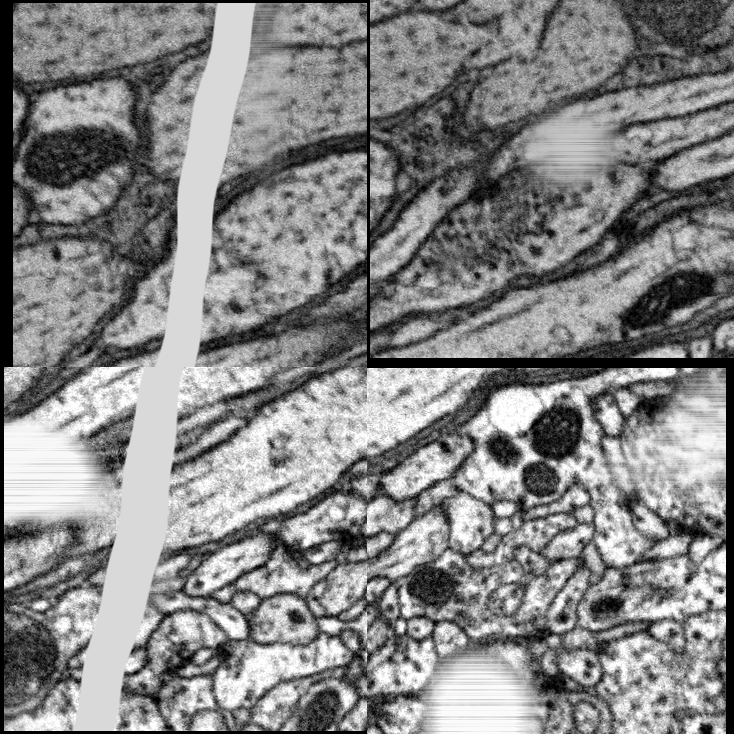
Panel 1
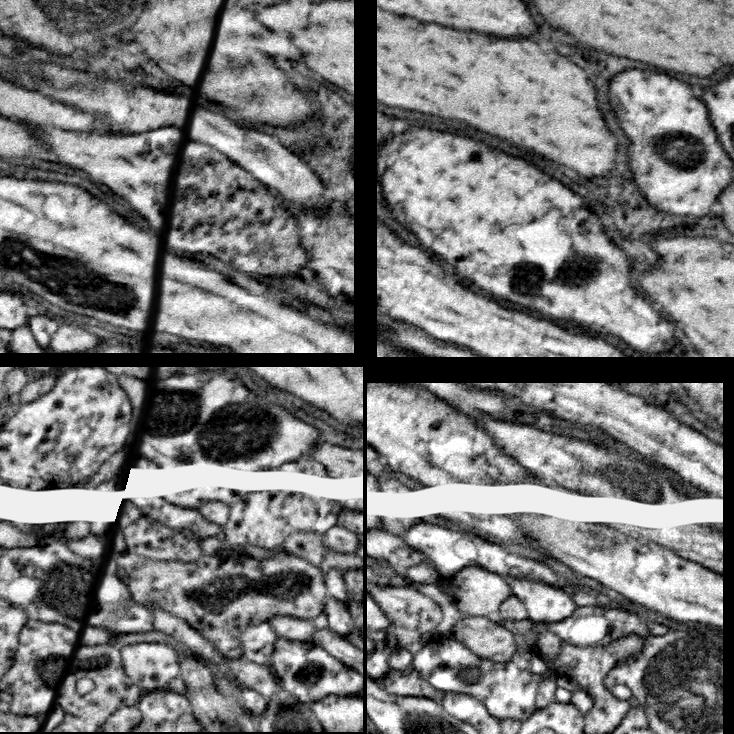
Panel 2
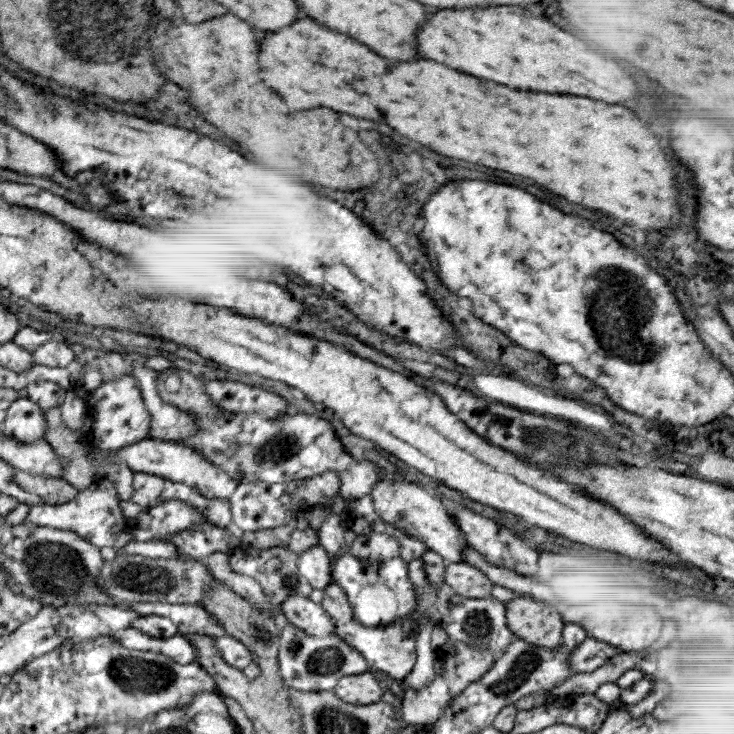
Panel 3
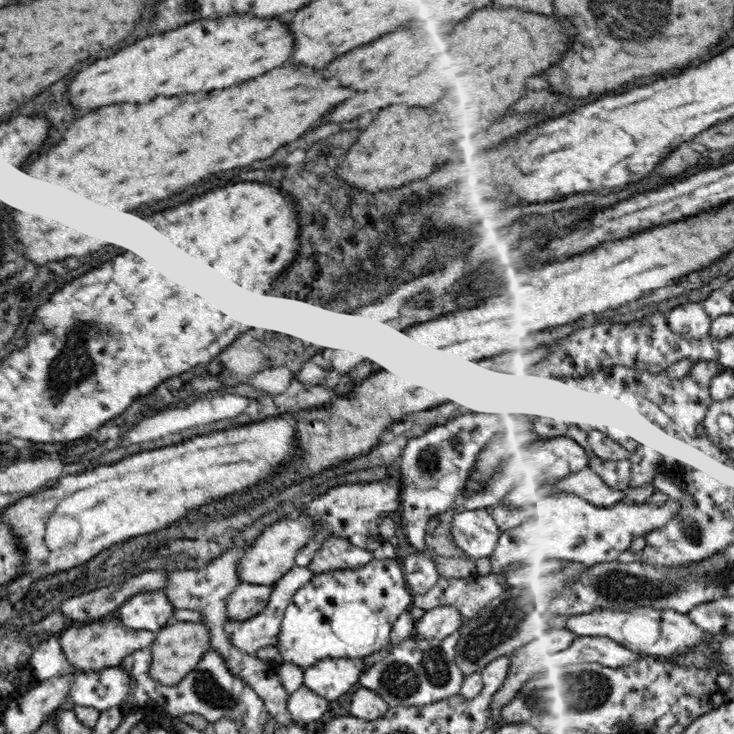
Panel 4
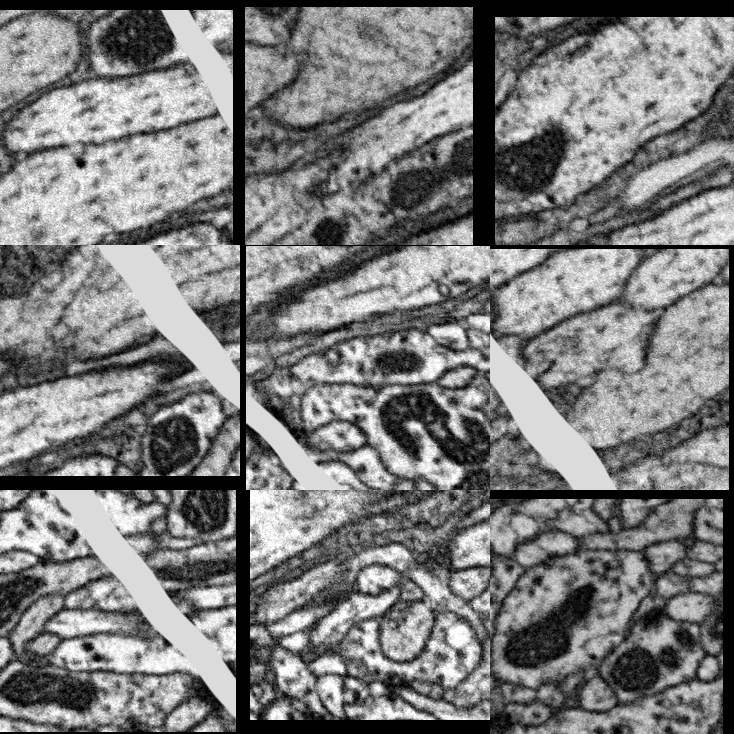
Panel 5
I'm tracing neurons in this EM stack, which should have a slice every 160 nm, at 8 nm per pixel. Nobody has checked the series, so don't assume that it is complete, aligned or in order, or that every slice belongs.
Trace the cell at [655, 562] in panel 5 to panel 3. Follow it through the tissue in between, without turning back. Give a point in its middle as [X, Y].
[316, 565]

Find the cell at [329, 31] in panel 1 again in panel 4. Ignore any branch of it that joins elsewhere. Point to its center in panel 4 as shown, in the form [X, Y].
[204, 56]

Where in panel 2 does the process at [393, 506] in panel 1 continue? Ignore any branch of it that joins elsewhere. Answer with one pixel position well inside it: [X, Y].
[392, 549]

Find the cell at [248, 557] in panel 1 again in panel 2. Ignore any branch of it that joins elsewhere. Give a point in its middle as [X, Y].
[548, 604]

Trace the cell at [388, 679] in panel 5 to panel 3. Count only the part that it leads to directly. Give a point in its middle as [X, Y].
[525, 669]

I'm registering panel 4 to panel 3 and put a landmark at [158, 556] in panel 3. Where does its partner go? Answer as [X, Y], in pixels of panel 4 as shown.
[567, 565]

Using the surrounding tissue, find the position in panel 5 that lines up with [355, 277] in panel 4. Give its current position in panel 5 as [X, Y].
[82, 283]

